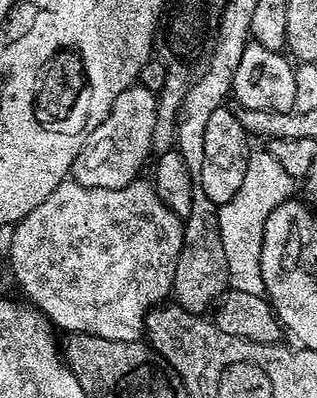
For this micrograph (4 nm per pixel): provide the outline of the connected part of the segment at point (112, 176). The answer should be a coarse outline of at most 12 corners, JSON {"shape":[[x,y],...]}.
{"shape":[[120,92],[72,165],[84,187],[125,187],[152,150],[157,95]]}

